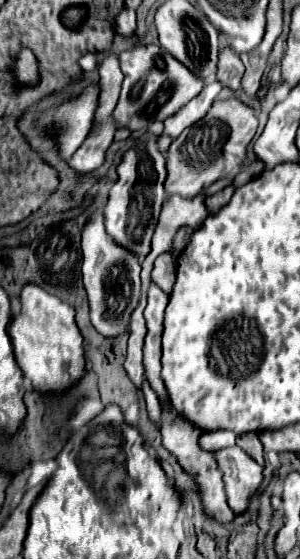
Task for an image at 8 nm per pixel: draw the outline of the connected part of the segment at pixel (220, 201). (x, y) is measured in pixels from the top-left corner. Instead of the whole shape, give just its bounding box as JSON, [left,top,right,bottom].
[205,184,233,214]

